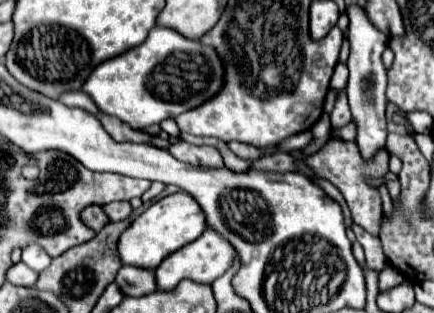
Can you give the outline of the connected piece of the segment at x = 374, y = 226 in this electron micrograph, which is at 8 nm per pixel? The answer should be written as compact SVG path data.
M330 137L330 141L320 151L316 151L314 155L304 159L306 167L310 167L314 171L314 175L318 175L322 179L328 179L330 183L334 183L340 189L340 193L344 195L344 199L350 207L352 221L358 223L362 229L366 229L370 235L378 235L378 231L380 231L382 199L380 199L378 189L374 185L370 185L366 179L384 177L390 171L388 161L390 161L390 155L388 155L386 149L378 149L374 153L374 157L370 161L366 161L354 141L342 141L338 137Z

